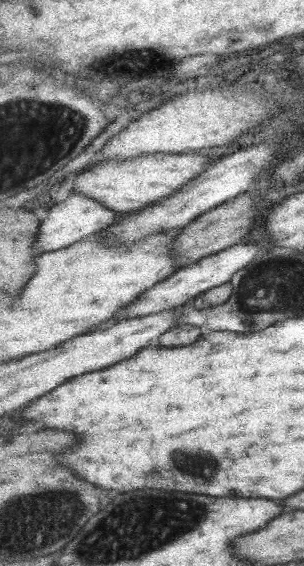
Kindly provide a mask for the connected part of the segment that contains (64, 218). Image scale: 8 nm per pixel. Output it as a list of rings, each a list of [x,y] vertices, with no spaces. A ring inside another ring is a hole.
[[[72,193],[62,202],[50,207],[47,217],[40,226],[40,232],[36,238],[37,244],[34,248],[40,255],[68,248],[82,238],[102,235],[102,232],[106,232],[110,226],[116,224],[118,218],[120,218],[120,213],[107,208],[106,205],[102,205],[96,199],[82,193]]]

